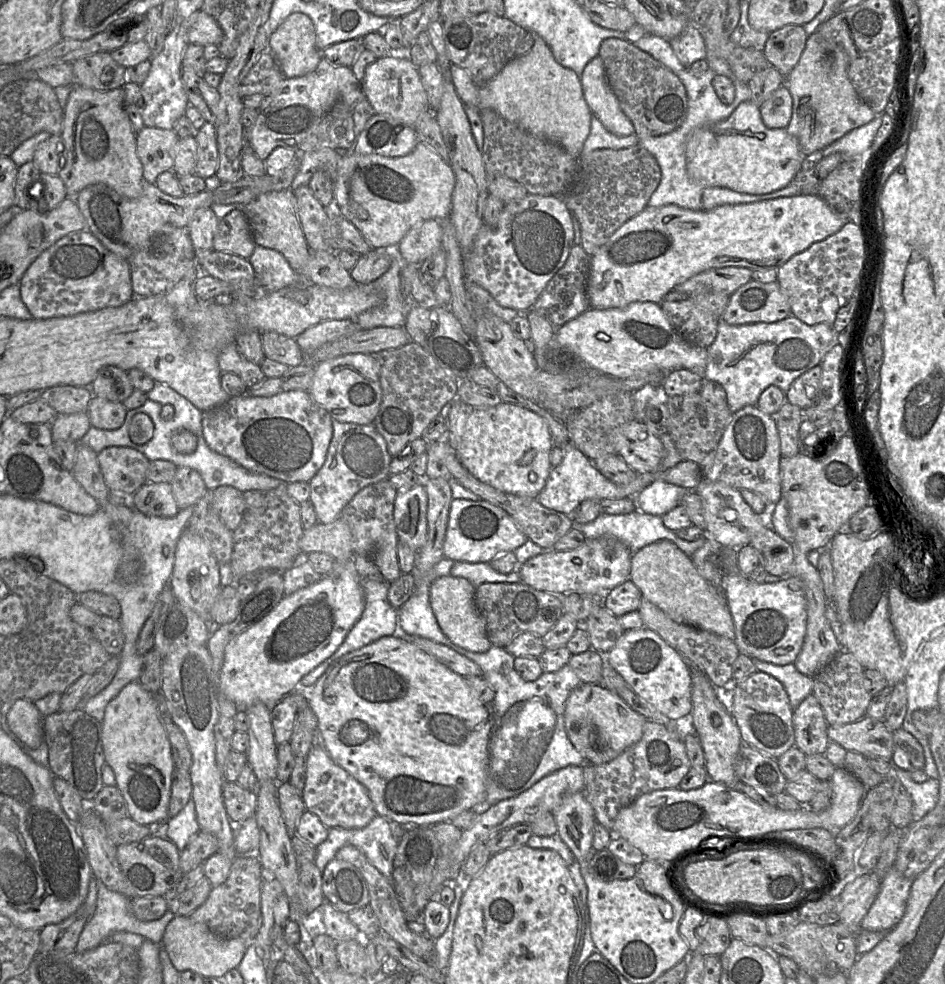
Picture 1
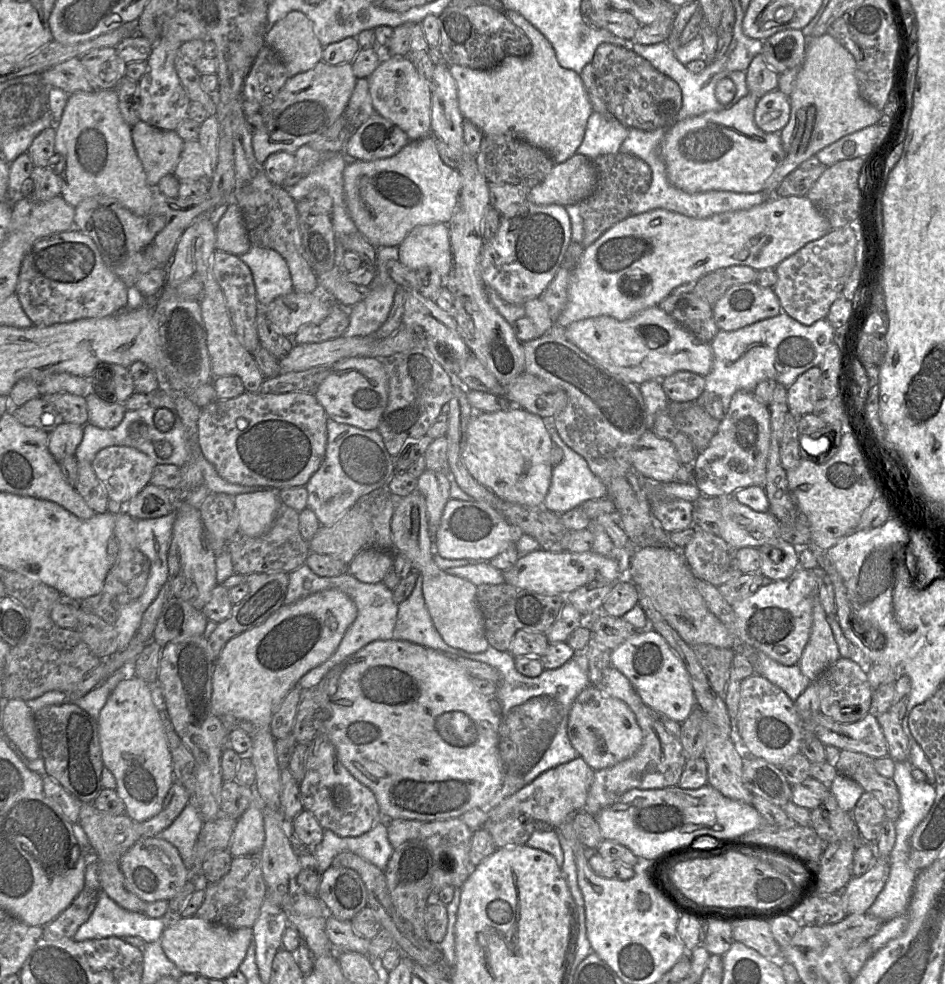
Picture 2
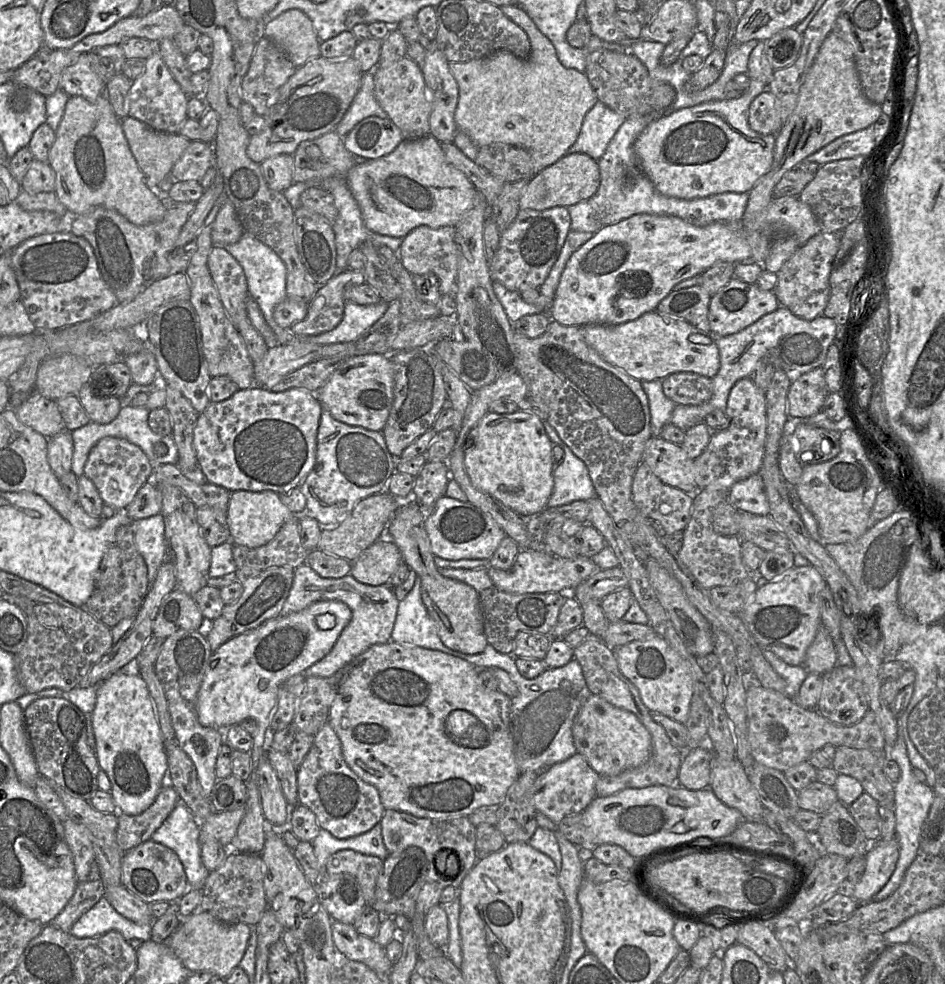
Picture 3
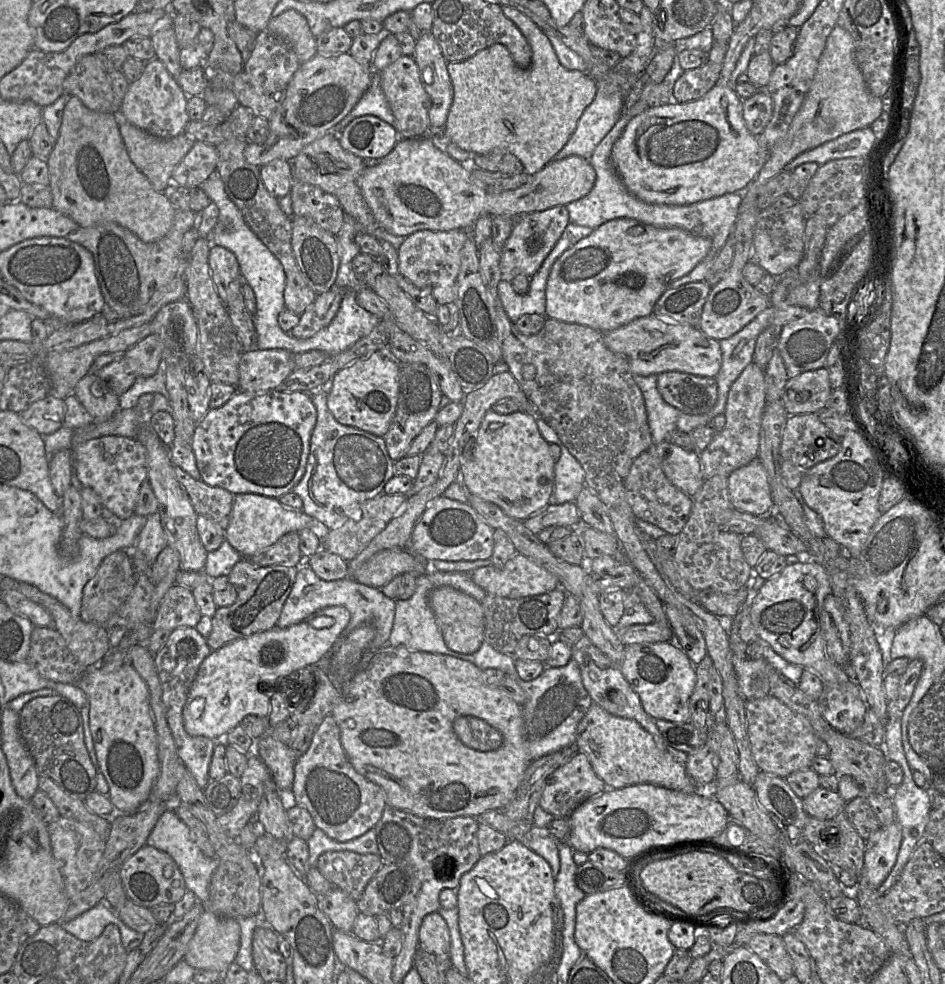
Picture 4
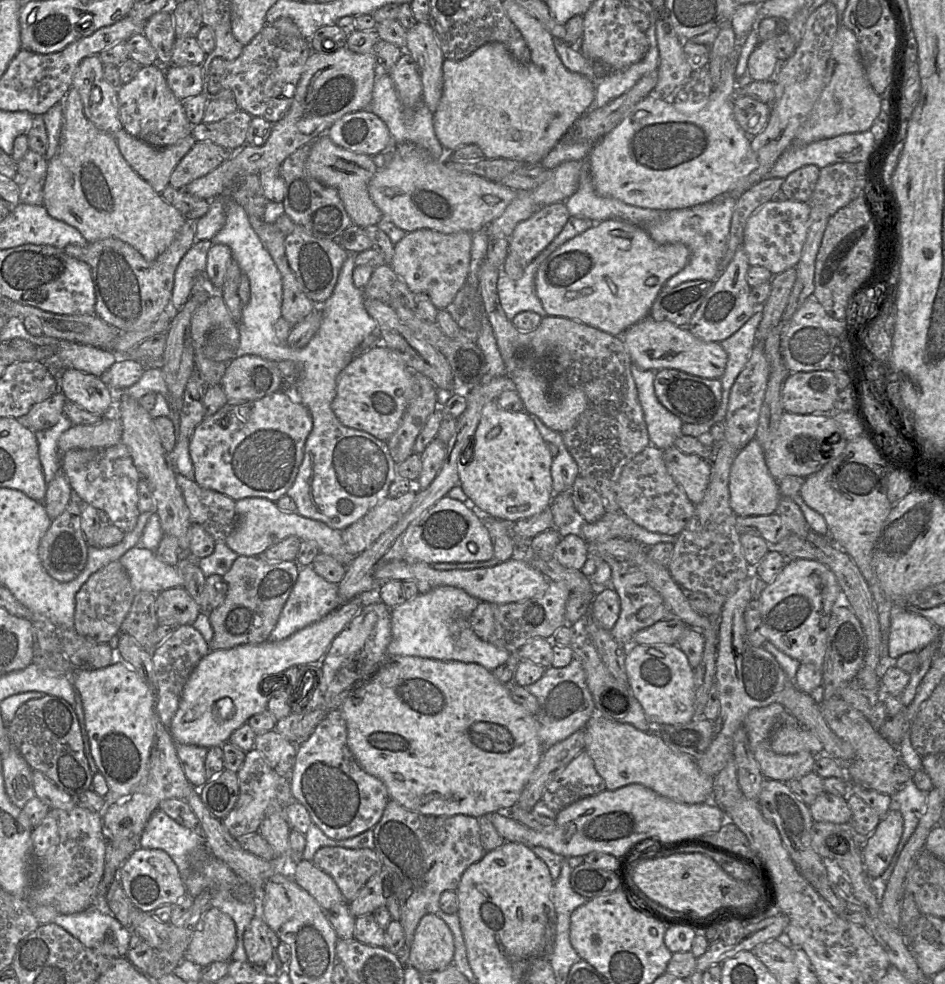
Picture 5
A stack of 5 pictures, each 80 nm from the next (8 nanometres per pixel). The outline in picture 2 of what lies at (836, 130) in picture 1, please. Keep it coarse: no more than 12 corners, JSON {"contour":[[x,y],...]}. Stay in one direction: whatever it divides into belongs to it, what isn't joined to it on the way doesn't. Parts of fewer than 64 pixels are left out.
{"contour":[[808,39],[774,195],[802,162],[884,115],[861,96],[853,55]]}

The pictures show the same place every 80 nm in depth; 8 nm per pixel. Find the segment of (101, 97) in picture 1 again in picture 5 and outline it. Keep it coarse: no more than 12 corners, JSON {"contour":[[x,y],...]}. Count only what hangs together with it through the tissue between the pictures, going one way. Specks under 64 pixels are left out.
{"contour":[[63,101],[43,202],[87,243],[146,260],[186,218],[141,178],[116,138]]}

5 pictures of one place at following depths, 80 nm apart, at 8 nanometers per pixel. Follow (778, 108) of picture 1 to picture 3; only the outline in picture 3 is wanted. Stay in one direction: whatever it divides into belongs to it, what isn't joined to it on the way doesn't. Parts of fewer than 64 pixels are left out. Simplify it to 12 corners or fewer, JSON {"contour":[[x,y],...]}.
{"contour":[[763,91],[751,102],[748,124],[762,135],[783,126],[776,97]]}

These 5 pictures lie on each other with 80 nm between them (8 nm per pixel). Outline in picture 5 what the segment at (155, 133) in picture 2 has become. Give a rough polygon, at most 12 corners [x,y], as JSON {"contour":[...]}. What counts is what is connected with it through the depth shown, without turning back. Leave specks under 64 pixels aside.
{"contour":[[121,129],[120,153],[158,193],[195,144],[156,148]]}

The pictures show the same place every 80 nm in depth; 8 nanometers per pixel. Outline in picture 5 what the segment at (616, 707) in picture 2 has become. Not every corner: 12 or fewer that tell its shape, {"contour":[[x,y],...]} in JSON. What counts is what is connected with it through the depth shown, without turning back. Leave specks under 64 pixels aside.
{"contour":[[596,713],[585,750],[607,790],[640,784],[679,803],[711,801],[696,760]]}

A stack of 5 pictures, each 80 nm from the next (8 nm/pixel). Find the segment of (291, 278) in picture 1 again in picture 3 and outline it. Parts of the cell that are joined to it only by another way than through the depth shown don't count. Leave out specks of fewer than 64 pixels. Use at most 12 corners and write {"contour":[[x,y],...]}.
{"contour":[[244,231],[223,248],[242,266],[279,345],[297,339],[274,320],[287,298],[287,270],[270,247]]}

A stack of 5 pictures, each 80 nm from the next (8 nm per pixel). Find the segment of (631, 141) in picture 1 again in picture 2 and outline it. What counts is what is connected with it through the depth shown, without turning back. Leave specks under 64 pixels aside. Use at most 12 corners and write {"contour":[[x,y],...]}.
{"contour":[[590,115],[578,154],[617,153],[629,133],[614,117]]}

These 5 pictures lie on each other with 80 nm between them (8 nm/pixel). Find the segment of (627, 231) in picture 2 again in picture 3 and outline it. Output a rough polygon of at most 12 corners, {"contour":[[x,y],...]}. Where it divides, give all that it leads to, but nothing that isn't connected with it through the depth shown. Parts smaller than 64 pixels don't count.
{"contour":[[797,196],[757,228],[637,214],[597,231],[548,315],[619,325],[717,262],[822,231]]}

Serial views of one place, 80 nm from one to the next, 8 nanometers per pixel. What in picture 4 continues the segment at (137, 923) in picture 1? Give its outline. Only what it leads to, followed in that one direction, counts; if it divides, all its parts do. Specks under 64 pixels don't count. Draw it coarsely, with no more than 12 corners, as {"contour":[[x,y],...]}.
{"contour":[[101,902],[63,928],[82,941],[100,937],[115,924],[123,947],[144,934],[128,927],[118,911]]}

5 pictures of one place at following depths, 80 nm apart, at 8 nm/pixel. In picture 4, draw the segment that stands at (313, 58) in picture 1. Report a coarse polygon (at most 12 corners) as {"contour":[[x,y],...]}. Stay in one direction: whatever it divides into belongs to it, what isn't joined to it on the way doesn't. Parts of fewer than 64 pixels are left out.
{"contour":[[296,10],[271,18],[267,30],[292,45],[300,63],[317,55],[316,37]]}

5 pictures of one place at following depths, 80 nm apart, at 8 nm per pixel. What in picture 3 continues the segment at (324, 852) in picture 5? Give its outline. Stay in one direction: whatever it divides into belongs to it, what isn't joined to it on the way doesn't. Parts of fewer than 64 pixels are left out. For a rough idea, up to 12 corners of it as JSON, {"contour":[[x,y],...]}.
{"contour":[[344,849],[328,858],[323,873],[352,874],[372,906],[384,861]]}

